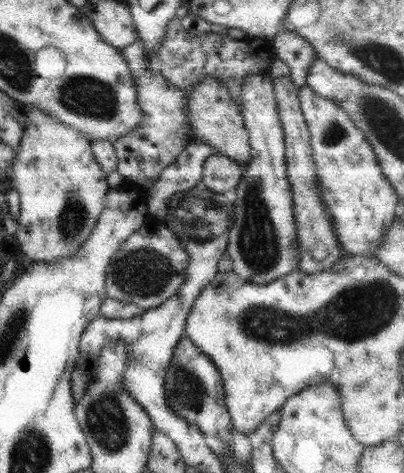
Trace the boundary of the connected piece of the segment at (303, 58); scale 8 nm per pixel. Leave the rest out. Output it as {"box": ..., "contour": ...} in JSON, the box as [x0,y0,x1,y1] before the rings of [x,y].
{"box":[272,28,317,86],"contour":[[[283,28],[272,39],[272,43],[275,49],[275,58],[282,60],[290,67],[288,74],[296,86],[306,85],[310,66],[317,58],[314,47],[308,43],[308,39]]]}

